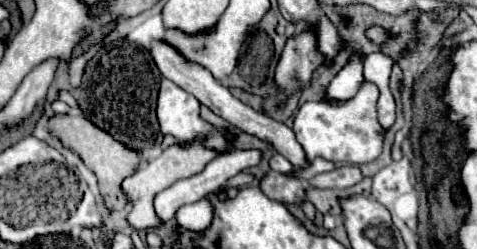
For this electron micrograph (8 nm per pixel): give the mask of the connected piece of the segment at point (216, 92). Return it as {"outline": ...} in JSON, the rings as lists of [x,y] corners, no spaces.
{"outline":[[[155,39],[151,41],[149,47],[153,61],[157,65],[157,69],[161,71],[161,75],[169,81],[173,81],[175,85],[179,85],[183,91],[195,95],[203,105],[207,105],[215,115],[223,117],[225,121],[229,121],[231,125],[235,125],[237,129],[259,137],[261,141],[269,143],[277,153],[281,153],[285,159],[289,159],[293,163],[293,167],[303,167],[307,169],[309,163],[305,163],[305,151],[301,151],[301,143],[297,143],[293,129],[289,129],[285,123],[277,123],[273,119],[269,119],[267,115],[243,105],[239,99],[235,99],[231,95],[231,91],[227,87],[223,87],[217,79],[213,79],[213,75],[209,71],[205,71],[205,67],[197,67],[197,63],[189,63],[189,59],[185,59],[185,55],[181,55],[175,47],[169,47],[169,43],[165,43],[165,39]]]}

